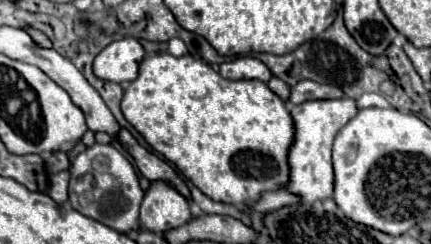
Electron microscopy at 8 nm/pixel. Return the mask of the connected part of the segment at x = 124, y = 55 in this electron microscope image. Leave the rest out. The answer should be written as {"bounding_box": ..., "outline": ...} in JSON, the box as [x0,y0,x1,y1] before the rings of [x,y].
{"bounding_box":[92,37,144,83],"outline":[[[134,37],[112,41],[96,55],[92,71],[98,79],[114,83],[130,83],[138,75],[140,61],[144,59],[144,47]]]}

